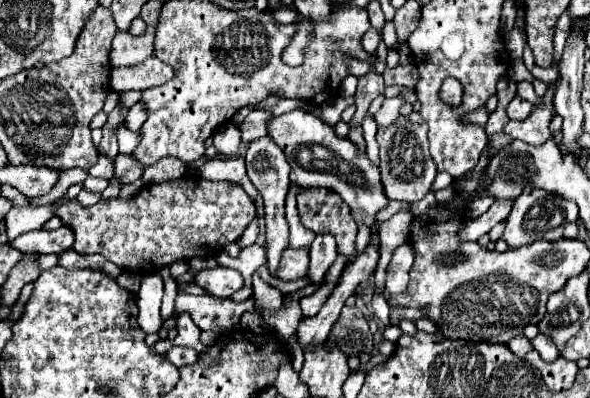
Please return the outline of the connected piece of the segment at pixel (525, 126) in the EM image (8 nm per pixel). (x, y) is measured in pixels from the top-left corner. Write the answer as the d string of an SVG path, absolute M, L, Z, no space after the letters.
M548 87L546 97L542 99L544 105L534 107L534 113L530 115L530 119L508 121L504 131L510 137L520 139L520 141L524 141L528 145L542 145L542 143L546 143L552 137L552 133L548 129L550 115L552 115L552 93L554 93L554 87Z

